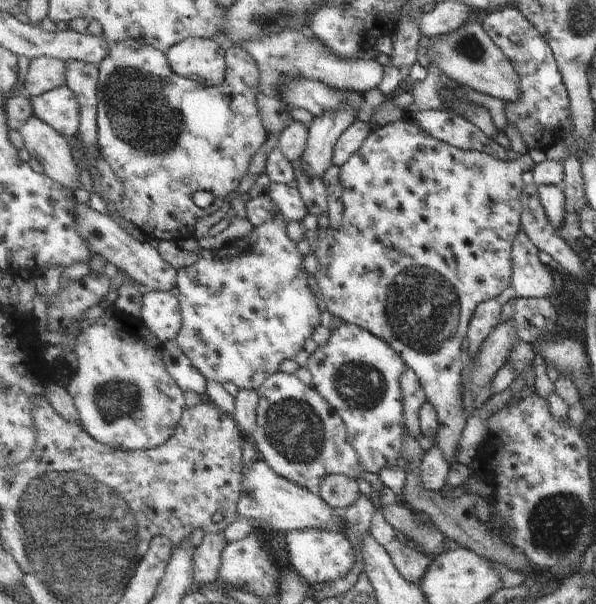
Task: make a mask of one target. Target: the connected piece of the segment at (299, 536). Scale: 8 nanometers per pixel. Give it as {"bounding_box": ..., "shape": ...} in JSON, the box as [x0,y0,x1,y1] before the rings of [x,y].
{"bounding_box":[286,529,357,585],"shape":[[[319,529],[292,530],[286,534],[289,561],[292,567],[312,585],[330,583],[346,577],[355,564],[357,553],[353,544],[342,532]]]}

